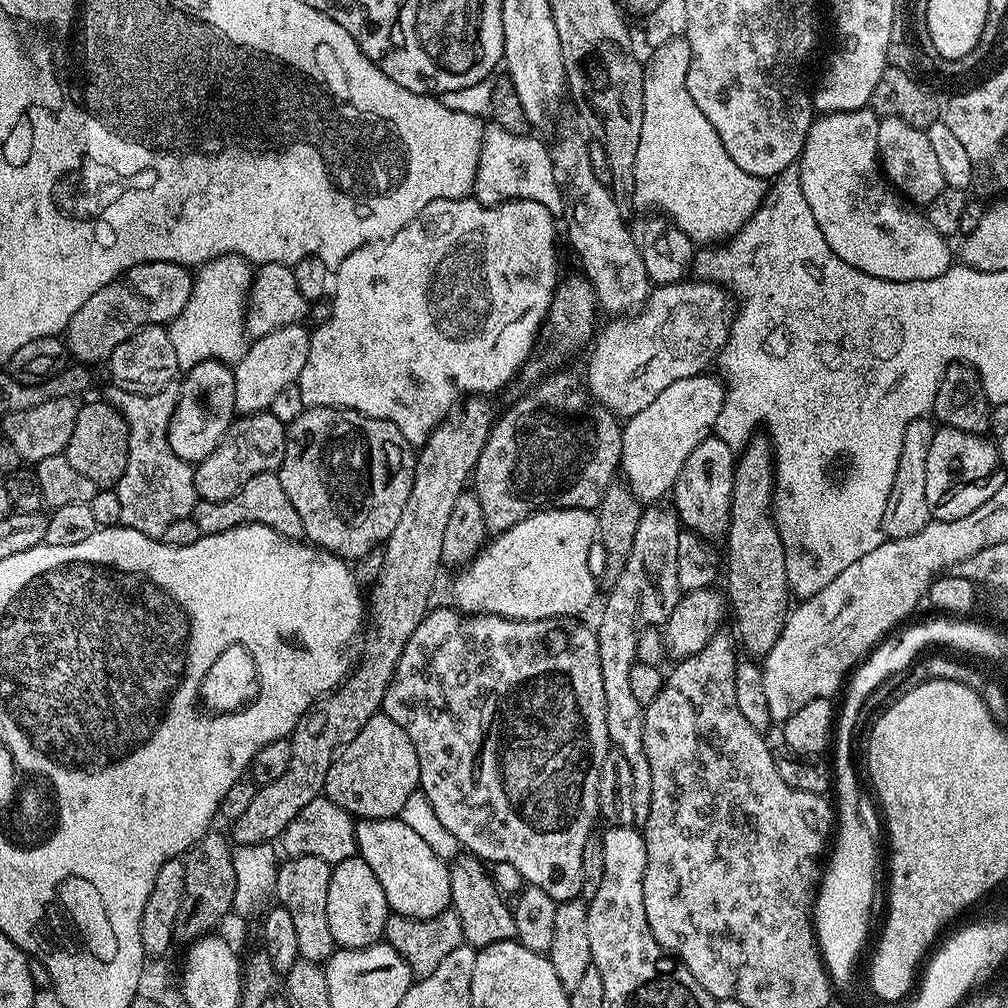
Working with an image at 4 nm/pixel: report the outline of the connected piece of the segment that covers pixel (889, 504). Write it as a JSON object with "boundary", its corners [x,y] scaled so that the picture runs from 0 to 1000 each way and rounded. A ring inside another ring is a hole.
{"boundary":[[[914,415],[899,423],[895,437],[895,450],[891,458],[891,470],[887,470],[887,482],[883,482],[883,494],[879,498],[879,510],[875,510],[877,531],[882,536],[910,532],[923,515],[919,498],[919,454],[923,450],[923,438],[927,438],[930,422],[924,416]]]}

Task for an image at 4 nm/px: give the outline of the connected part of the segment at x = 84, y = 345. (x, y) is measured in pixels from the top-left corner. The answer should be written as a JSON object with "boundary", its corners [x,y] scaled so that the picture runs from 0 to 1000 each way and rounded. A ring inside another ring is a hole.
{"boundary":[[[168,258],[133,263],[116,278],[101,284],[101,288],[89,292],[81,308],[71,313],[65,326],[68,350],[76,358],[94,363],[98,357],[99,360],[106,358],[111,348],[139,325],[148,321],[170,321],[174,313],[184,309],[185,300],[188,300],[191,277],[191,271],[184,263]]]}

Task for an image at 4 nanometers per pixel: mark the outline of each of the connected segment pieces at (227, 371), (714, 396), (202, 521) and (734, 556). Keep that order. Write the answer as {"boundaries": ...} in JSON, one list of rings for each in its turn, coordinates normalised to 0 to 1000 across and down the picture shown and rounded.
{"boundaries":[[[[205,357],[186,366],[182,373],[177,381],[179,390],[175,406],[169,415],[169,446],[173,446],[177,454],[197,458],[203,456],[218,441],[220,435],[226,430],[226,424],[235,416],[232,368],[219,357]]],[[[695,371],[667,379],[665,383],[661,383],[661,387],[657,387],[657,391],[653,391],[653,395],[649,395],[649,399],[645,399],[645,403],[641,403],[641,407],[633,407],[633,411],[622,414],[617,425],[617,450],[615,451],[614,467],[617,472],[619,468],[618,475],[624,486],[635,497],[658,497],[655,495],[658,492],[660,495],[666,489],[673,470],[677,470],[677,462],[681,454],[685,454],[688,442],[696,439],[701,433],[707,432],[712,413],[716,411],[720,385],[715,378],[713,381],[708,374],[702,372]]],[[[261,468],[248,478],[244,478],[224,498],[204,498],[195,495],[189,513],[196,518],[196,526],[204,532],[220,530],[224,526],[232,526],[241,520],[262,520],[285,536],[298,536],[302,532],[300,514],[296,514],[296,506],[284,494],[284,486],[280,486],[280,478],[274,468]]],[[[751,431],[743,437],[741,442],[733,449],[730,456],[730,469],[726,471],[726,516],[722,519],[722,526],[720,529],[720,537],[722,536],[722,552],[720,548],[720,567],[722,563],[722,587],[720,586],[720,595],[724,600],[724,607],[730,610],[730,627],[732,632],[732,639],[735,644],[738,643],[743,652],[757,653],[764,649],[764,645],[768,645],[768,637],[772,637],[772,633],[778,624],[778,618],[782,615],[782,608],[784,606],[784,584],[782,581],[782,574],[780,573],[780,546],[776,542],[776,534],[770,525],[770,517],[766,511],[768,508],[768,489],[770,486],[770,462],[768,459],[768,445],[766,443],[765,436],[761,432]]]]}

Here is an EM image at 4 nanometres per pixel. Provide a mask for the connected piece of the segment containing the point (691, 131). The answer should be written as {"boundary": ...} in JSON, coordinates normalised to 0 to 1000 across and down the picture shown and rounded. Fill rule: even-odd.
{"boundary":[[[676,38],[666,40],[657,45],[656,48],[650,49],[646,53],[647,64],[644,63],[641,67],[639,77],[639,108],[637,109],[637,137],[633,137],[633,157],[629,157],[629,181],[631,182],[630,201],[635,202],[639,206],[652,206],[652,211],[658,212],[667,221],[672,222],[679,231],[686,236],[688,243],[702,244],[698,242],[709,243],[711,240],[721,239],[734,229],[735,224],[744,217],[744,215],[754,207],[754,202],[758,199],[760,183],[755,176],[748,173],[740,173],[740,169],[736,169],[736,165],[732,165],[732,161],[728,161],[728,157],[724,157],[724,153],[720,153],[720,145],[716,145],[716,137],[712,137],[712,133],[708,129],[708,125],[704,125],[704,121],[700,121],[700,113],[696,113],[696,109],[692,109],[692,101],[688,101],[688,97],[685,97],[685,89],[681,89],[681,73],[685,69],[685,46],[682,39]]]}

